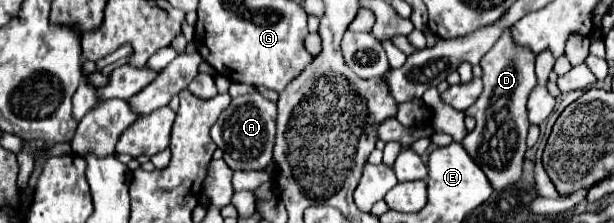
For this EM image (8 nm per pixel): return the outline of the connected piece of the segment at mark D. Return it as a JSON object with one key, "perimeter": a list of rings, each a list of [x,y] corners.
{"perimeter":[[[510,30],[502,34],[494,48],[482,58],[480,66],[484,72],[484,92],[476,104],[464,112],[466,116],[476,118],[476,128],[464,138],[464,148],[482,168],[492,188],[502,190],[514,184],[522,174],[526,132],[530,126],[526,116],[526,100],[536,86],[536,74],[534,64],[530,64],[530,52],[514,52],[514,44],[510,44]]]}

